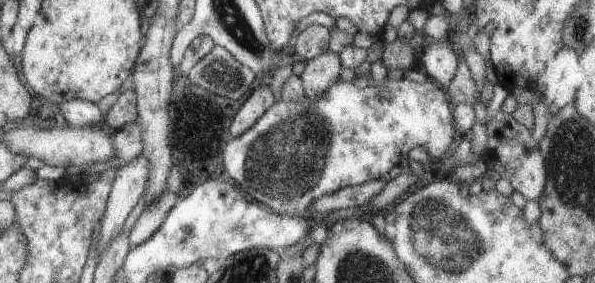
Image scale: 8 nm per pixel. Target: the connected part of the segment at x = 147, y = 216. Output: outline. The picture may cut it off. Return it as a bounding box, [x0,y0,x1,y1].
[128,188,181,247]

